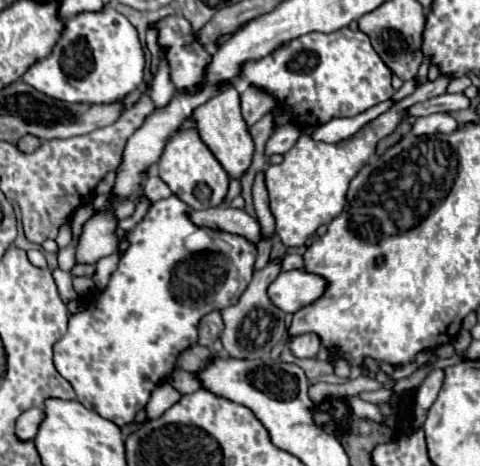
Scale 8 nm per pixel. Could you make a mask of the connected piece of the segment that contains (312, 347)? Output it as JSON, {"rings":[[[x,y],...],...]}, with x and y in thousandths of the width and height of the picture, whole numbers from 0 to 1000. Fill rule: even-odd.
{"rings":[[[638,715],[638,719],[621,719],[613,727],[600,727],[600,745],[617,766],[658,766],[671,736],[658,715]]]}

